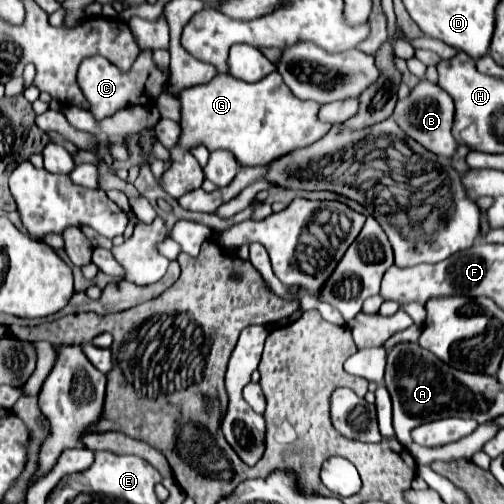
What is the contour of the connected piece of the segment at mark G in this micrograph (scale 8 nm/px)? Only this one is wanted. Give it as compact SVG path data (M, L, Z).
M278 72L268 74L260 82L248 84L230 74L218 74L208 84L188 88L180 94L182 104L182 150L204 144L210 152L228 150L240 166L266 166L298 148L306 148L320 140L332 124L320 122L320 106L316 102L298 100Z

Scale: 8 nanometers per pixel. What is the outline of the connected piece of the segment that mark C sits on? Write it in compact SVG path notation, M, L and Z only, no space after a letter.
M142 50L138 60L132 64L132 68L128 72L118 70L116 66L112 66L112 62L108 62L102 56L86 58L78 68L78 84L84 92L84 96L90 104L90 112L96 120L114 116L116 112L126 110L130 106L147 106L150 102L156 104L156 100L162 96L168 80L170 80L170 68L160 68L152 60L152 50Z

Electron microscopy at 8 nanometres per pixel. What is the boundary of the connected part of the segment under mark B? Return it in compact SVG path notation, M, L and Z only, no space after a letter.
M420 80L418 86L410 92L408 98L400 100L396 104L394 110L394 118L400 124L400 128L414 138L416 142L420 142L426 150L438 154L438 156L446 156L446 158L454 158L456 154L456 140L452 136L452 124L454 124L454 100L436 84L428 82L428 80Z

